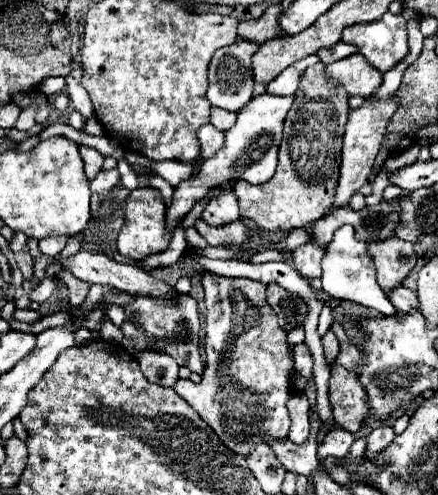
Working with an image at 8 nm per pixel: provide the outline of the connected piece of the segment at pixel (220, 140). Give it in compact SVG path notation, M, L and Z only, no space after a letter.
M211 123L203 125L197 135L199 135L199 141L201 141L201 157L203 159L209 159L209 157L213 157L213 153L217 153L217 151L223 149L225 133L217 131Z

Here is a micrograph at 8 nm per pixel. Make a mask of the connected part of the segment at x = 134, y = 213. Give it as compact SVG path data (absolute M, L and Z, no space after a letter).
M153 187L133 189L125 201L125 225L119 231L119 239L117 239L119 253L123 257L137 259L137 261L155 253L163 253L173 239L173 231L167 229L165 225L165 213L167 213L167 207L157 189Z

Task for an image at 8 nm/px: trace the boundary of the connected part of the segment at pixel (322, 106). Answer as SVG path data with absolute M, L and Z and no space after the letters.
M325 65L309 67L295 91L293 109L285 119L285 131L279 145L279 165L273 181L265 185L233 183L239 199L241 217L251 219L267 231L291 231L307 227L321 219L333 207L333 189L337 185L337 169L341 165L341 141L349 115L349 95L325 75Z

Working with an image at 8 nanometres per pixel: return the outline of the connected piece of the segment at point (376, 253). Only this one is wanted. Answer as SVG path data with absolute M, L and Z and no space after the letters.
M399 237L375 241L375 245L369 245L369 255L373 257L377 283L383 291L403 285L405 277L415 269L419 261L413 245Z

